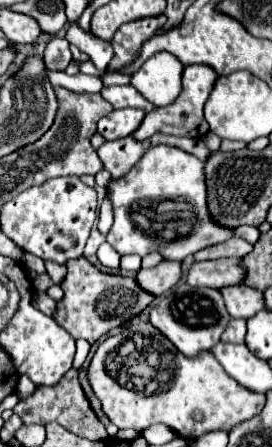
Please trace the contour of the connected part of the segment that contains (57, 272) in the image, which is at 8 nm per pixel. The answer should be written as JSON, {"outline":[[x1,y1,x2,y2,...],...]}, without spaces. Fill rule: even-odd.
{"outline":[[47,262,47,274,51,276,53,284,61,284,63,282,63,276,67,274,67,268,65,266,59,266,59,264,53,264,53,262]]}

